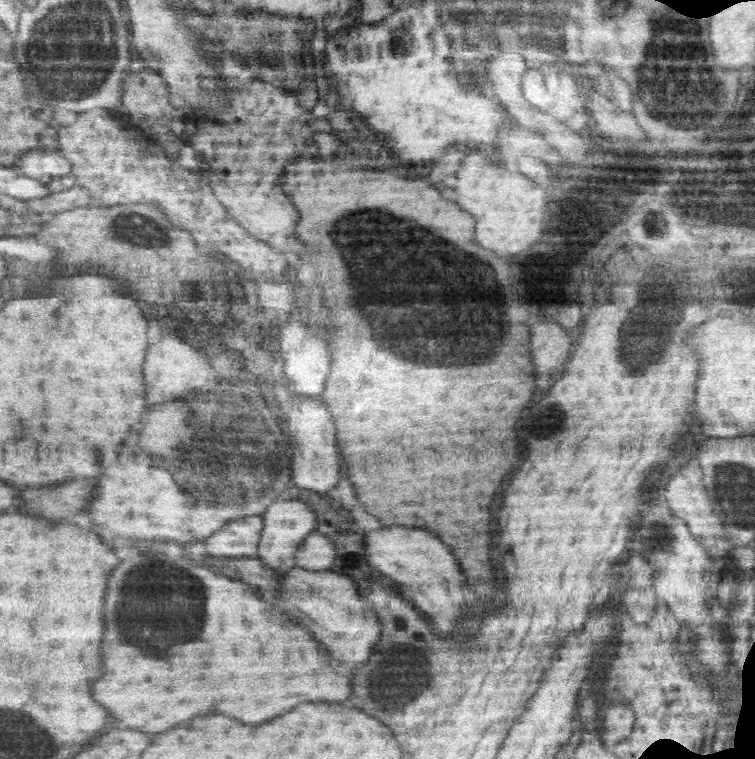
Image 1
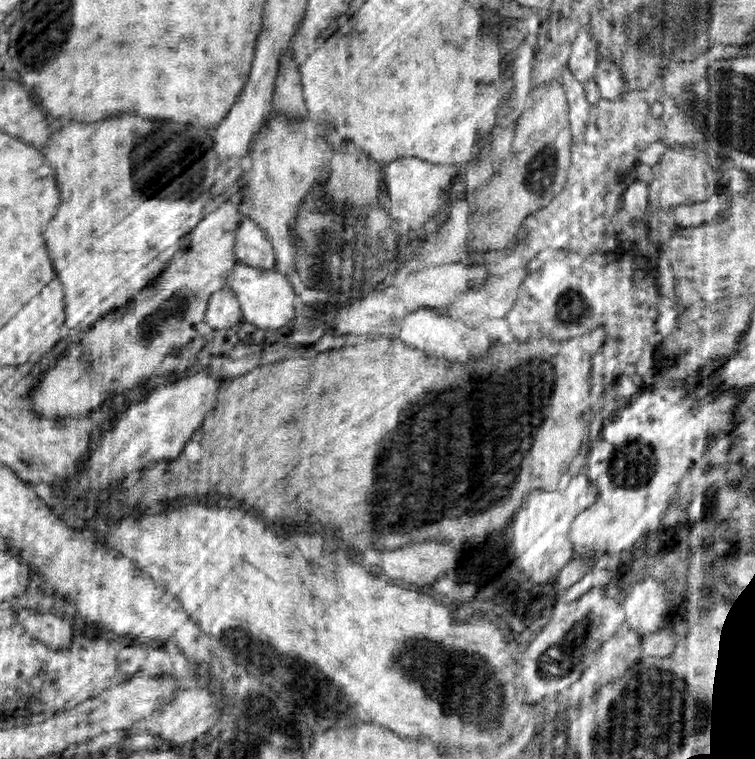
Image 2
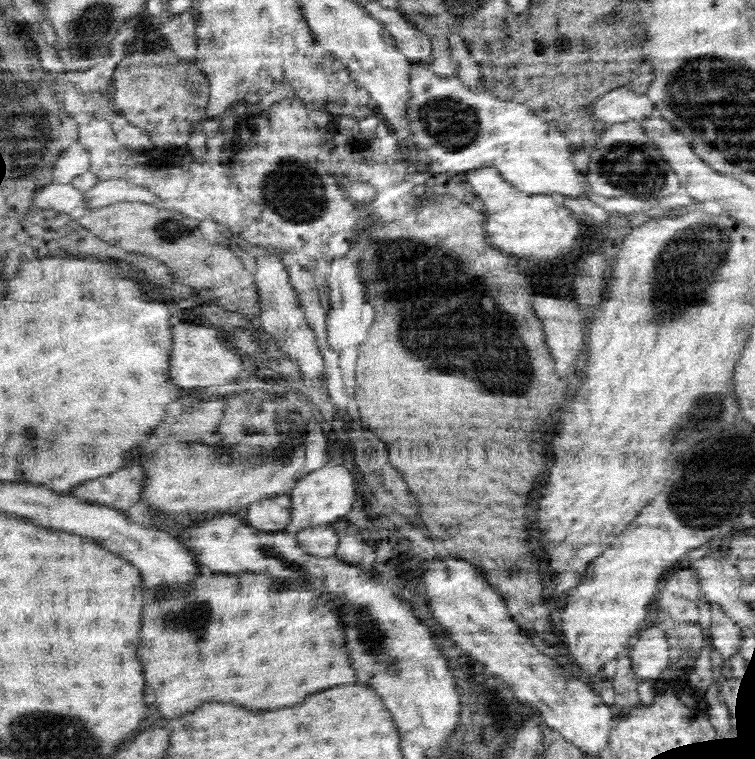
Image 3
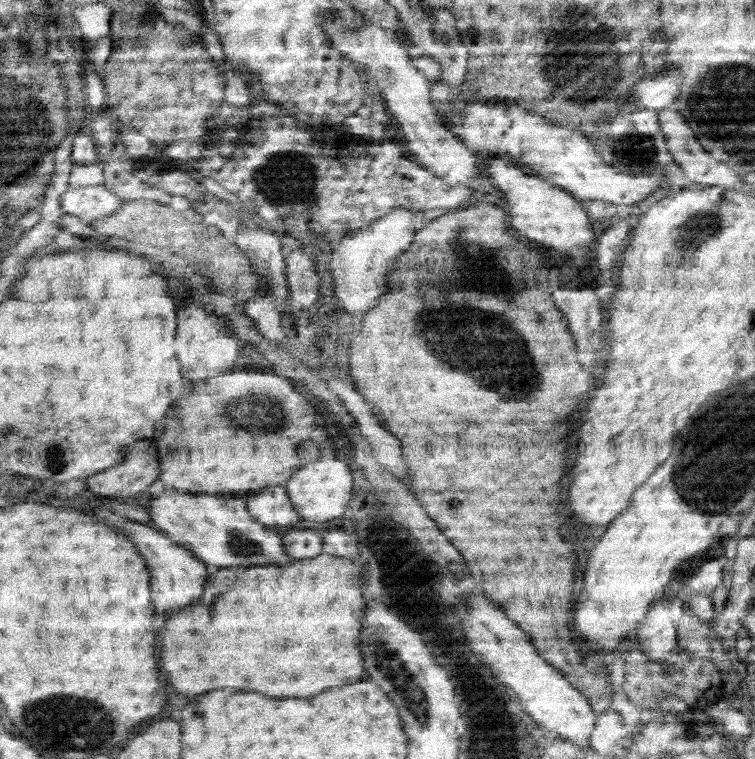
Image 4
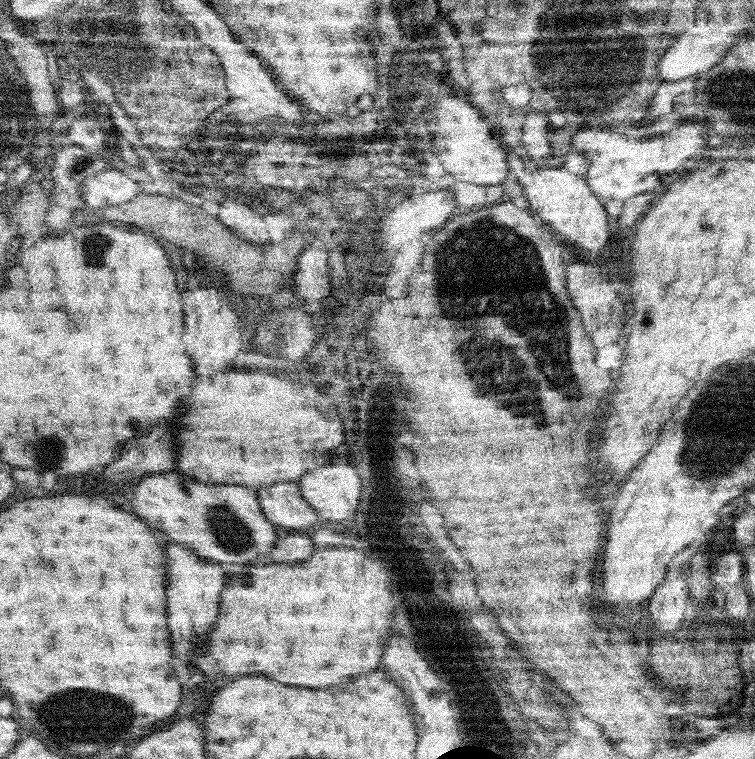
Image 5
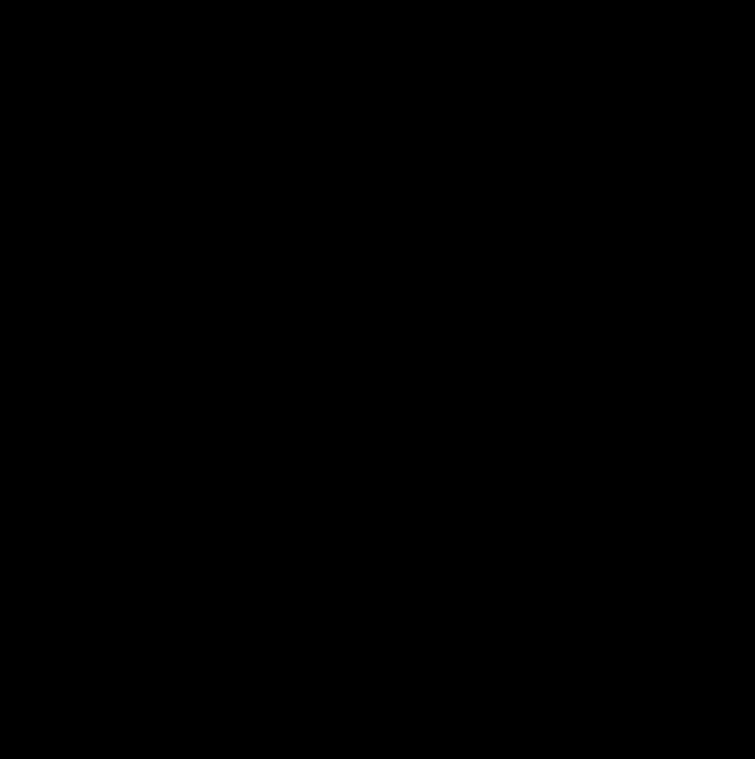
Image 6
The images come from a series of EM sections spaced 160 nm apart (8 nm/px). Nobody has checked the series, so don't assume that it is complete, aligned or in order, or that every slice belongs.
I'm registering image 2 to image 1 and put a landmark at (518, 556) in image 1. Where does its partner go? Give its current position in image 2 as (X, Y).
(183, 504)

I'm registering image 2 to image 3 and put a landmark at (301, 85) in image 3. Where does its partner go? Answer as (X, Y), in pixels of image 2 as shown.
(676, 329)

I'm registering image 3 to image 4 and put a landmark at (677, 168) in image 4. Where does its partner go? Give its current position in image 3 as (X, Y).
(681, 175)

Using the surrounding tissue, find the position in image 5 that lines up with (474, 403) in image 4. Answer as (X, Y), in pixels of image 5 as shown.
(477, 414)

